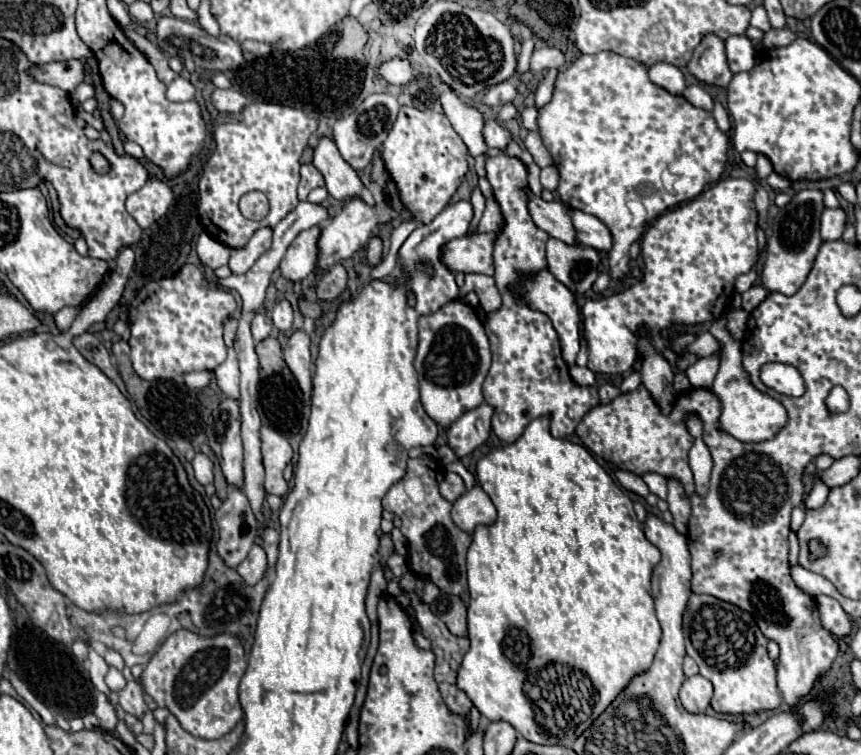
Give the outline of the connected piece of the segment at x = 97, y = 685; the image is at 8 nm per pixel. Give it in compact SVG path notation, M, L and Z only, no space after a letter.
M89 649L89 659L90 659L90 667L89 667L89 678L93 685L93 687L97 691L101 691L101 693L105 693L107 695L107 699L109 699L109 687L105 685L105 673L107 673L107 669L109 669L109 665L105 663L105 659L103 657L99 657L93 649Z

